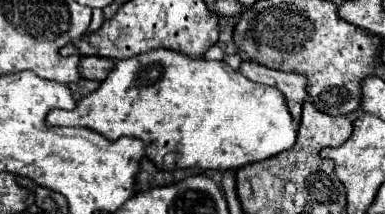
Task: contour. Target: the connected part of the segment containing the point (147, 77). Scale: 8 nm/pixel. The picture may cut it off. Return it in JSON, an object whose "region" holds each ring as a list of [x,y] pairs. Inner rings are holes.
{"region":[[[150,50],[146,54],[118,60],[110,76],[74,110],[52,110],[46,116],[48,126],[82,126],[102,134],[108,140],[120,136],[140,138],[146,148],[146,158],[162,170],[198,166],[202,170],[230,170],[244,164],[272,158],[290,150],[296,142],[292,116],[286,108],[284,96],[270,86],[254,84],[238,70],[228,68],[224,62],[210,62],[204,58],[192,60],[172,50]]]}

